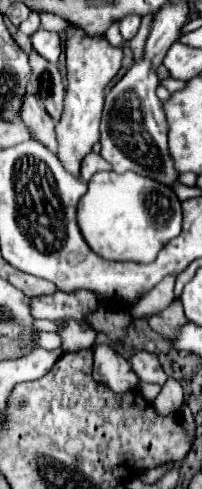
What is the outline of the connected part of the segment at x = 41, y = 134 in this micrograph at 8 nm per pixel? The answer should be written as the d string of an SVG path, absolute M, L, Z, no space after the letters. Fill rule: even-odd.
M32 95L24 97L20 117L22 117L24 125L28 127L32 139L36 139L44 147L48 147L52 153L58 153L58 141L56 141L56 131L54 131L56 125L52 121L52 117L44 111L44 105L36 97L32 97Z

